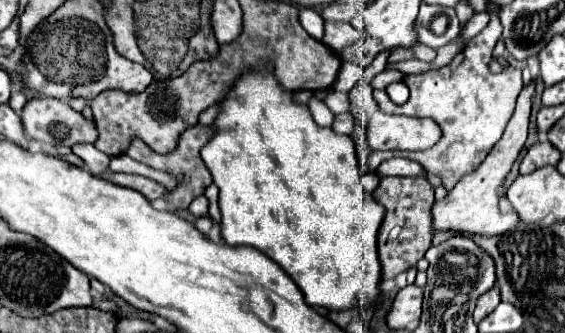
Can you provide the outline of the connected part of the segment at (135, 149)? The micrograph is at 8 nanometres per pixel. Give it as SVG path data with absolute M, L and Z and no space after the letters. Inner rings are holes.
M194 124L190 128L186 128L180 138L178 138L178 144L174 148L174 152L168 152L168 154L158 154L154 150L150 150L150 146L146 146L140 138L132 138L130 142L130 148L126 150L126 154L154 170L162 170L162 172L168 172L172 176L178 178L178 186L172 188L172 190L166 190L166 200L176 208L176 210L182 210L182 208L188 208L190 202L198 196L204 194L204 190L212 184L212 176L208 172L208 168L204 166L204 160L200 158L200 150L202 146L212 138L214 130L212 126L202 126L202 124Z

